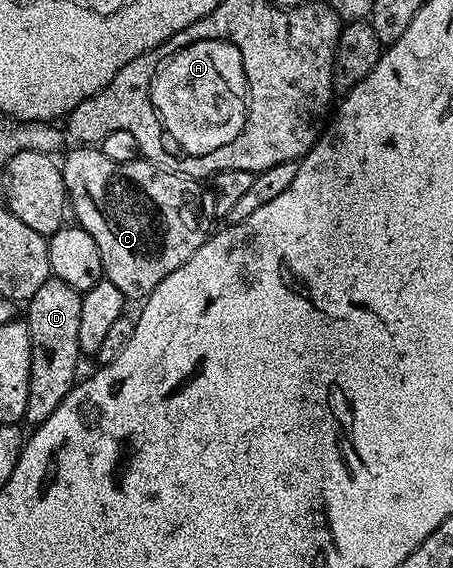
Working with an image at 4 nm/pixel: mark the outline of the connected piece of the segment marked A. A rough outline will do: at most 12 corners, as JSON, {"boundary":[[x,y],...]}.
{"boundary":[[229,37],[162,53],[153,160],[229,148],[250,125],[246,54]]}

